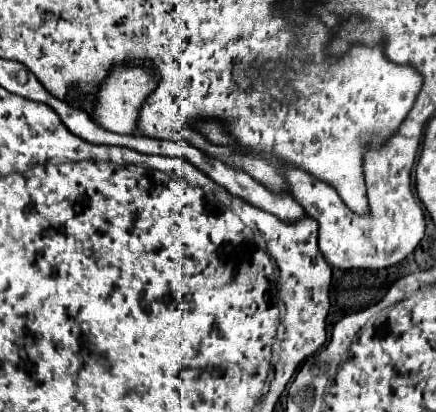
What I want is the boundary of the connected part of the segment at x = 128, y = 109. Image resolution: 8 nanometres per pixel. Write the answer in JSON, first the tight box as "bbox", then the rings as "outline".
{"bbox":[91,65,157,135],"outline":[[[123,65],[121,69],[115,69],[97,91],[97,105],[95,105],[91,119],[107,131],[133,135],[135,127],[137,127],[139,107],[145,101],[145,97],[155,89],[155,85],[157,85],[157,79],[153,75],[153,69],[149,69],[149,67],[143,69],[143,67]]]}

